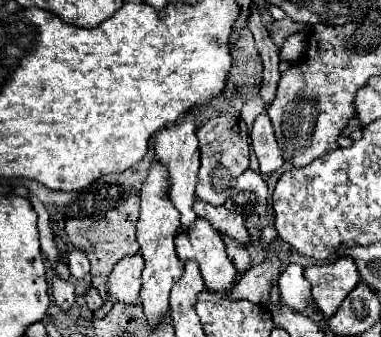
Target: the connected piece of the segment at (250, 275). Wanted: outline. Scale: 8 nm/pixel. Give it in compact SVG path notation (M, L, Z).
M270 257L262 265L248 269L234 283L234 287L228 293L228 299L234 299L234 301L246 299L250 303L264 305L270 299L272 281L276 281L278 275L280 275L278 267L280 267L278 257Z

